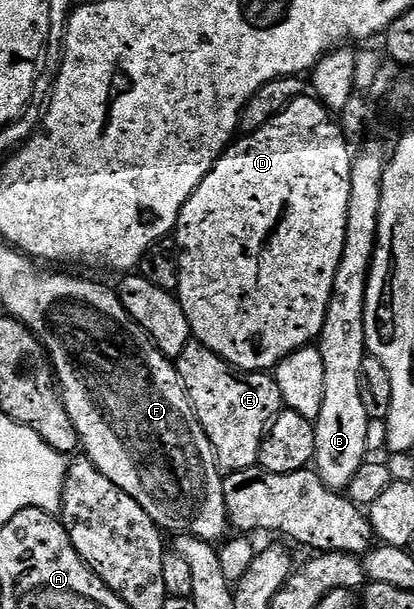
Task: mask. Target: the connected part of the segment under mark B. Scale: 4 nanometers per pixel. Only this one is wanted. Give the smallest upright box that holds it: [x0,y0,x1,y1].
[313,199,379,492]

